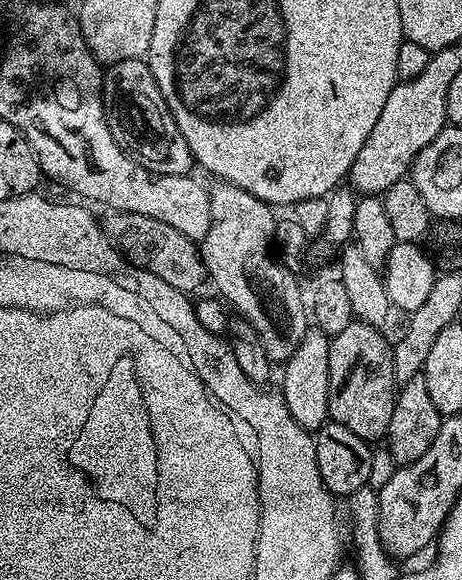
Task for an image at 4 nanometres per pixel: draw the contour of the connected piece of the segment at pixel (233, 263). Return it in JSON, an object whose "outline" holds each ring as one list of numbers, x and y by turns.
{"outline":[[221,181,209,189,211,199,211,227,207,227,207,235,199,242,201,258,205,264,208,280,218,289,216,292,231,306,232,312,258,333,259,343,273,363,284,363,295,355,295,347,305,337,307,328,307,301,301,298,301,289,292,272,277,260,271,248,273,228,277,226,278,218,273,217,274,206,266,205,255,195,243,191,243,187,235,187,231,183]]}

